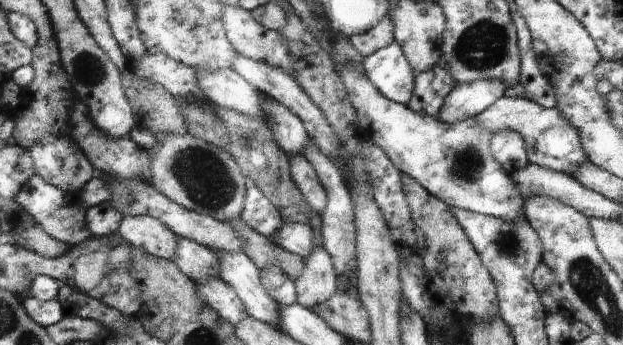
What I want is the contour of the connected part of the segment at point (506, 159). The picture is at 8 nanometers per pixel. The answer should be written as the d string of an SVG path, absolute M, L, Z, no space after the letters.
M511 129L495 131L491 148L494 159L510 174L519 169L525 169L530 164L525 141L517 131L511 131Z

